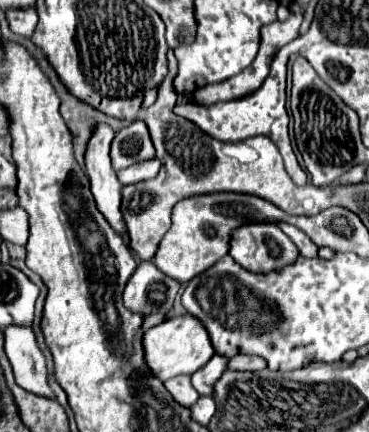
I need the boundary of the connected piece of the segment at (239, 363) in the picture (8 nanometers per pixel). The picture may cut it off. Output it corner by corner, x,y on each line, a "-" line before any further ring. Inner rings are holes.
236,355
230,359
232,371
260,371
266,367
266,361
258,355

